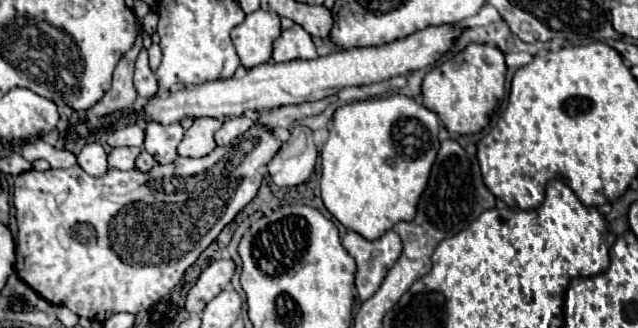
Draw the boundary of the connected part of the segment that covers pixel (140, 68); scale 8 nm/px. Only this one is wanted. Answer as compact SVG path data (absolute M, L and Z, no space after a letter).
M143 48L139 52L139 58L135 62L135 76L133 76L133 82L135 82L135 90L141 98L151 98L157 94L157 80L155 80L155 74L151 72L149 68L149 62L147 62L147 50Z

